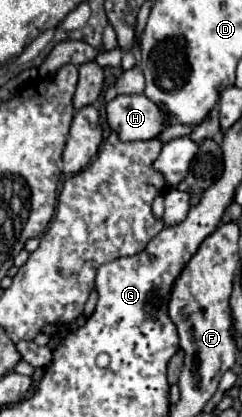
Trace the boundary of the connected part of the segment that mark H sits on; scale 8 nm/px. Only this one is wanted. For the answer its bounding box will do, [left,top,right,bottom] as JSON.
[107,95,167,141]

